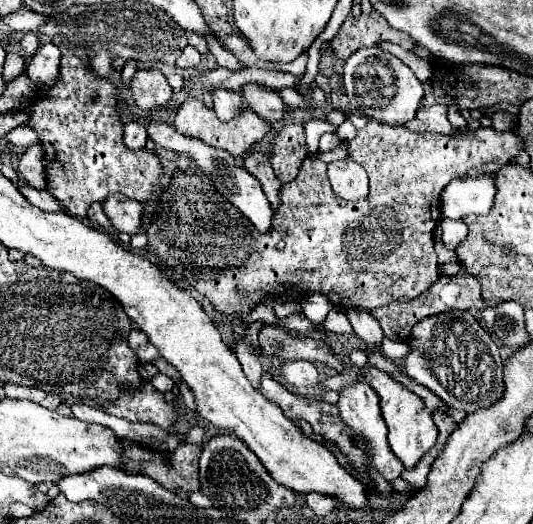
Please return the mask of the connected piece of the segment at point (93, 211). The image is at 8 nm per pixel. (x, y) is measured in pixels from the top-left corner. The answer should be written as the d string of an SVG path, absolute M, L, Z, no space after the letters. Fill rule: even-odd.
M97 202L89 206L89 210L87 210L87 218L89 218L91 222L95 222L97 226L101 226L103 230L113 230L109 218L105 216L105 212L103 212L103 208L101 208L101 204L97 204Z

